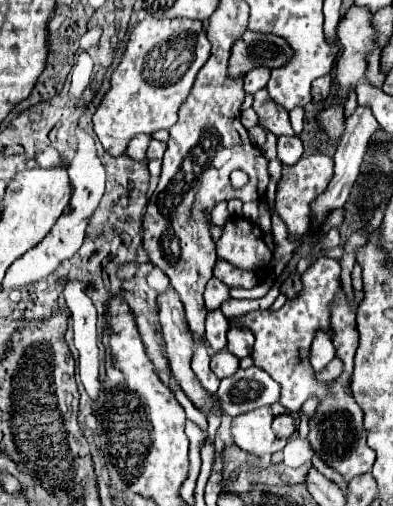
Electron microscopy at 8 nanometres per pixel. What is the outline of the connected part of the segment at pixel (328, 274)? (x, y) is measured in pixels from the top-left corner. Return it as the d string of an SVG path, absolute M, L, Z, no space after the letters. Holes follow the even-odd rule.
M329 228L323 236L317 238L315 244L313 244L313 236L307 236L301 242L301 246L295 250L293 258L291 258L283 273L273 282L273 286L269 288L269 292L263 298L259 298L259 300L229 300L229 302L225 302L225 306L221 306L221 312L229 318L231 324L249 328L255 334L255 348L253 348L253 354L251 354L253 360L255 360L255 366L263 368L265 372L271 374L273 380L281 382L279 402L289 412L297 412L301 408L301 404L309 398L317 398L317 402L323 402L329 396L329 386L331 384L315 378L315 370L309 362L309 348L311 348L311 344L315 340L315 334L319 330L333 336L333 328L329 324L331 324L331 306L335 302L335 294L341 290L341 260L327 258L323 254L323 250L329 250L329 248L339 246L339 244L341 244L341 236L339 236L337 228ZM309 254L315 260L307 268L307 272L301 276L303 290L295 298L287 300L285 306L275 310L275 312L273 310L261 310L261 308L269 308L275 302L275 298L281 292L279 288L281 288L282 282L296 268L300 258L309 256Z

